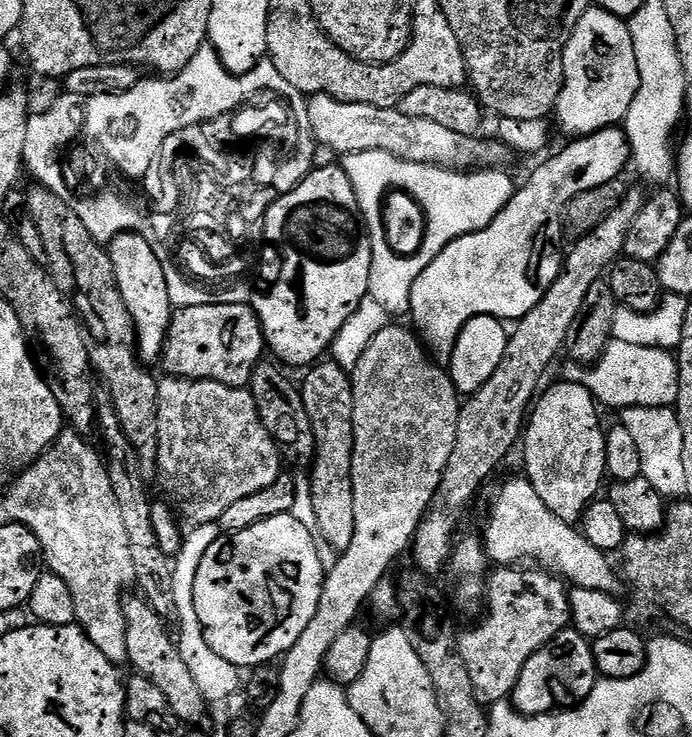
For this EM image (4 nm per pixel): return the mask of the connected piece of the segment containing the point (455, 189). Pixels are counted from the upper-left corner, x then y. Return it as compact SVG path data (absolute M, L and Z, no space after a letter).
M382 150L347 153L343 157L342 167L354 186L358 206L362 210L372 239L372 265L368 287L371 298L360 301L358 310L346 322L346 326L342 326L330 349L331 359L343 368L353 370L358 366L359 359L371 339L390 324L388 312L392 316L405 315L408 312L410 290L418 274L422 274L422 270L426 270L426 266L430 266L430 262L434 262L434 258L438 258L438 254L442 254L442 250L446 250L450 242L490 226L490 222L494 222L497 214L510 202L514 183L512 184L504 170L476 170L469 174L455 168L439 168L437 164L406 162Z

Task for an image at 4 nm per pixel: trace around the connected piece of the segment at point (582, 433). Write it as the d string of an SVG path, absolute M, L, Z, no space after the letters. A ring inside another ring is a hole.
M559 382L553 388L545 387L539 393L534 407L526 420L522 433L522 449L524 448L524 468L526 478L538 490L538 498L550 510L550 514L558 514L562 522L576 526L583 521L584 511L592 505L592 501L601 495L606 481L606 435L605 425L600 425L600 416L596 400L591 390L583 382Z

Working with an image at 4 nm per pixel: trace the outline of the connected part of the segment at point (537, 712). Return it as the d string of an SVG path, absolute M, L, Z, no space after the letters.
M567 627L556 635L548 645L522 670L518 686L510 700L516 711L524 716L547 716L549 712L567 710L580 703L594 690L598 679L592 641L574 627Z

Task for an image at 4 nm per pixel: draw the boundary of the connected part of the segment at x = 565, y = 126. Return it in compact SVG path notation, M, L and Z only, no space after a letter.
M589 6L586 14L578 18L578 26L564 48L564 85L558 94L554 120L560 123L565 137L589 136L603 128L615 128L630 110L634 94L638 94L638 58L634 54L634 42L630 38L627 19L610 14L605 8Z

